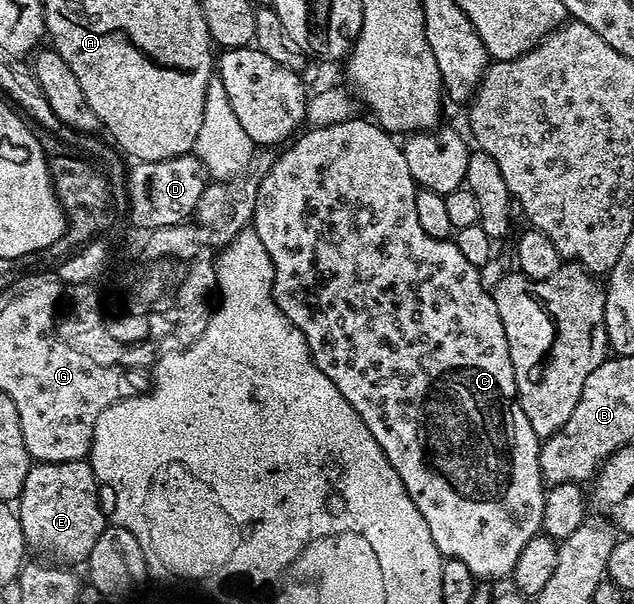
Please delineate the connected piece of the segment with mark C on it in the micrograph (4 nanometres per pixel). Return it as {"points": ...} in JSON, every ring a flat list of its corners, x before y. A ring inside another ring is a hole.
{"points":[[368,118,343,120,321,128,309,127,307,131,305,136,297,135,283,149,285,152,273,159,268,173,256,185,251,227,258,238,262,238,262,246,266,246,266,254,270,254,270,262,274,266,274,302,278,310,294,322,301,340,306,342,317,372,321,372,324,379,340,391,340,396,346,398,354,410,358,410,358,418,366,422,366,430,370,430,370,434,374,434,374,442,382,446,390,466,394,466,398,478,402,478,406,494,410,494,414,506,418,506,418,514,426,518,430,538,434,546,438,546,440,555,466,562,478,578,486,576,490,580,500,580,503,576,504,579,511,577,518,554,522,554,526,542,530,542,530,538,537,536,542,529,546,485,540,469,542,440,534,434,534,426,530,426,526,414,522,414,522,406,516,397,514,366,510,362,506,330,502,330,502,318,498,318,498,306,486,284,484,288,480,281,481,269,470,266,470,262,462,258,462,250,458,250,455,239,439,240,422,230,418,210,414,210,418,185,410,174,410,166,406,166,404,149,393,133,384,131]]}

